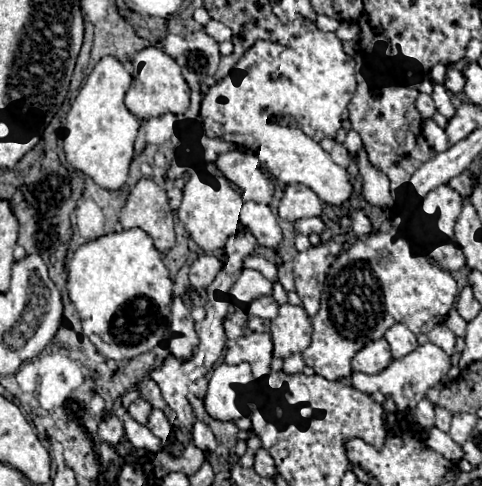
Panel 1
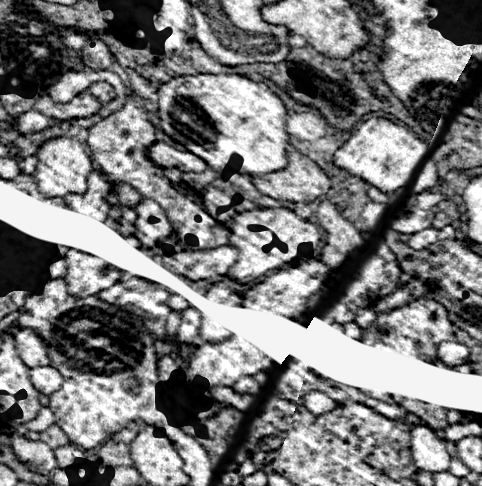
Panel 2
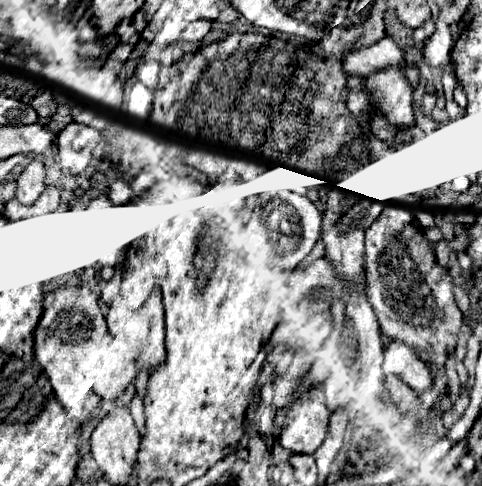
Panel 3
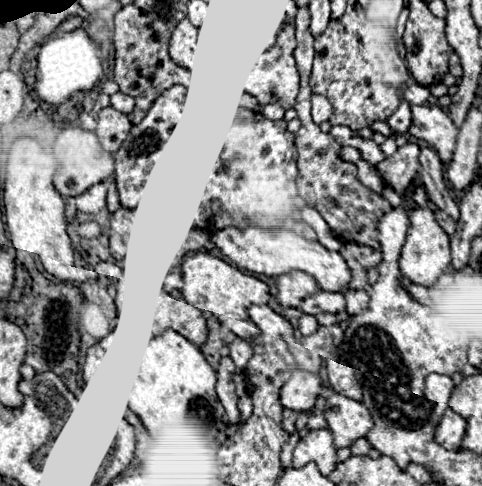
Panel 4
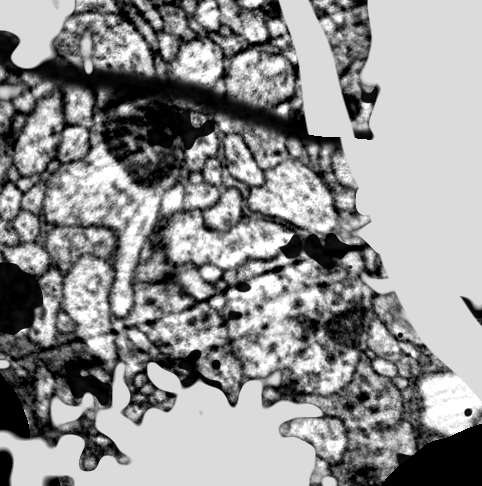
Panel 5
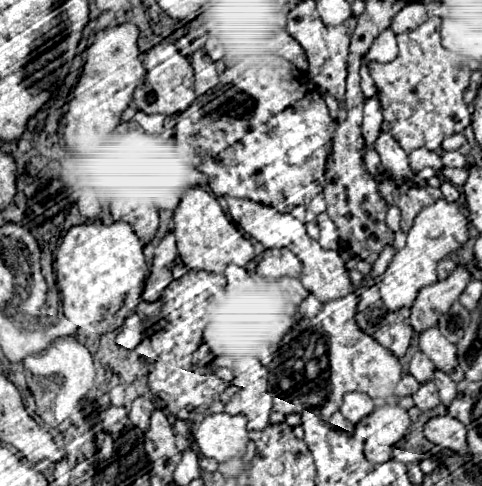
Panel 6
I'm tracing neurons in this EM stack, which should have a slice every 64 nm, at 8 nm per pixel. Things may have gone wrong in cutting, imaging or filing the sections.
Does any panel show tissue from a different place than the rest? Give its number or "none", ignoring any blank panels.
3

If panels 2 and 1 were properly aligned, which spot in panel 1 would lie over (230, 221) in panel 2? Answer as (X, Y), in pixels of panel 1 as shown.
(211, 253)

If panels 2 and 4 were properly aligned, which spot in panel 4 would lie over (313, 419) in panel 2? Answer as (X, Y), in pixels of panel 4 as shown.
(337, 107)

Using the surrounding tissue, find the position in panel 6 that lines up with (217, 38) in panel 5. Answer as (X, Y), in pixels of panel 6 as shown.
(191, 447)

